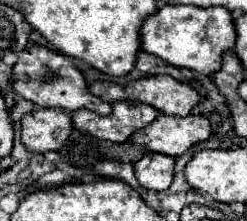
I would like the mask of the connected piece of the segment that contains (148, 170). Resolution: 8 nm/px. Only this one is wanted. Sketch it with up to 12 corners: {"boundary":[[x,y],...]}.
{"boundary":[[147,152],[135,164],[135,176],[147,190],[171,186],[175,160]]}

